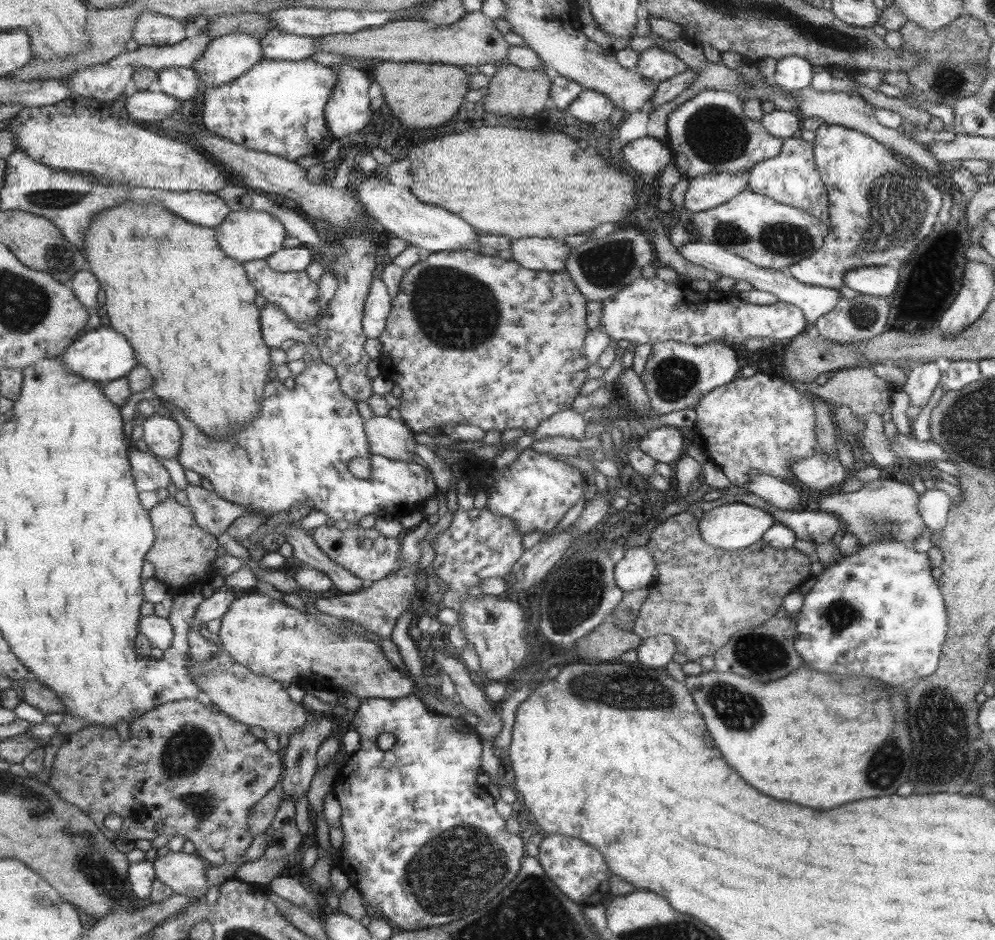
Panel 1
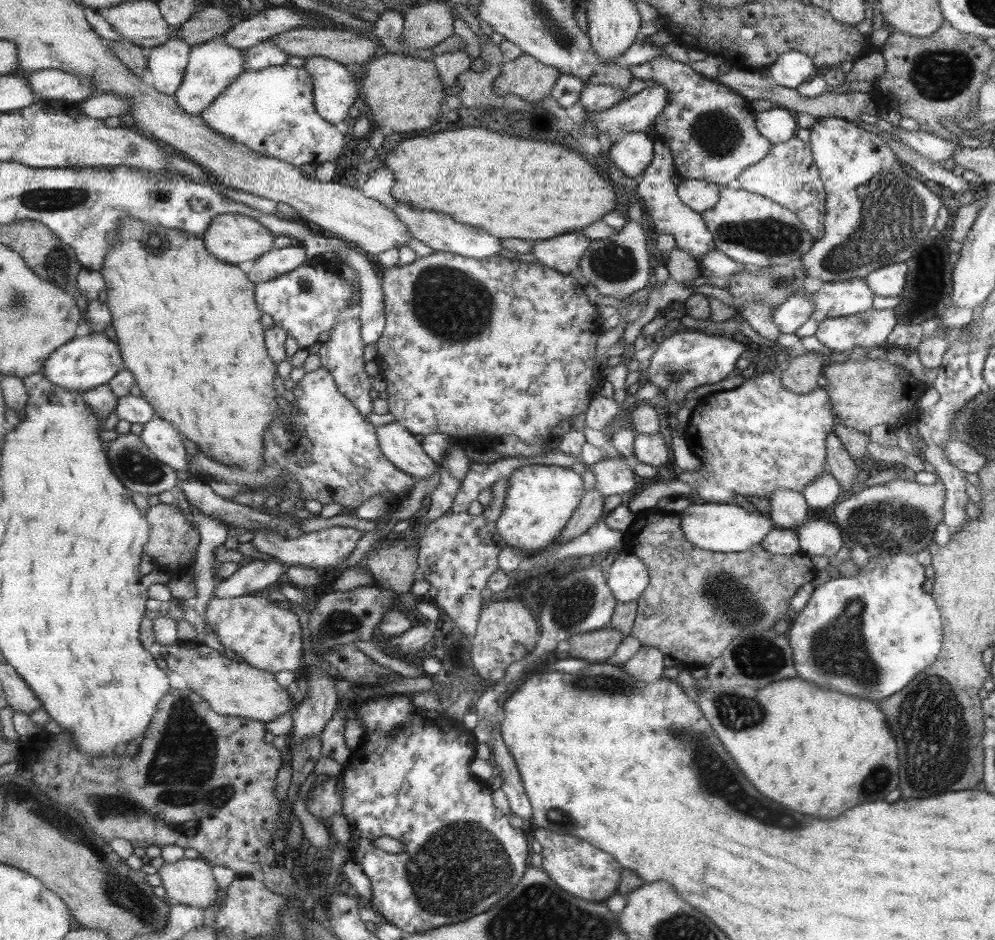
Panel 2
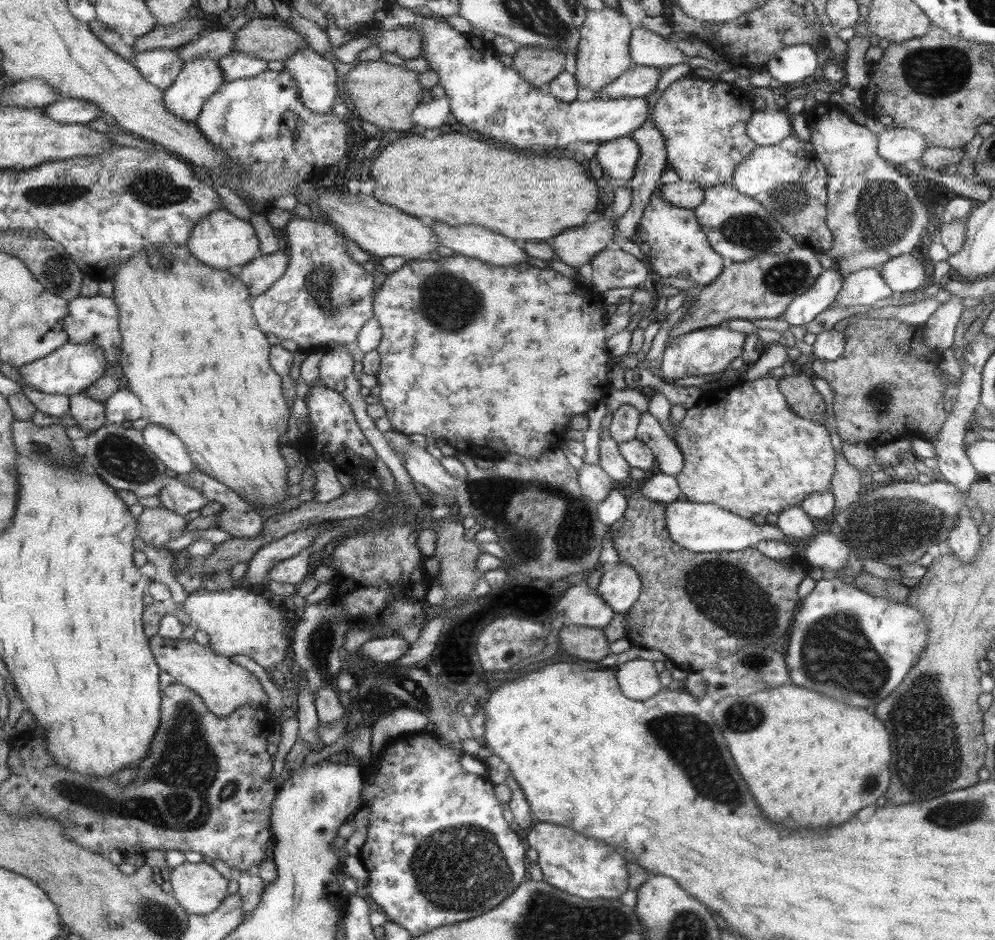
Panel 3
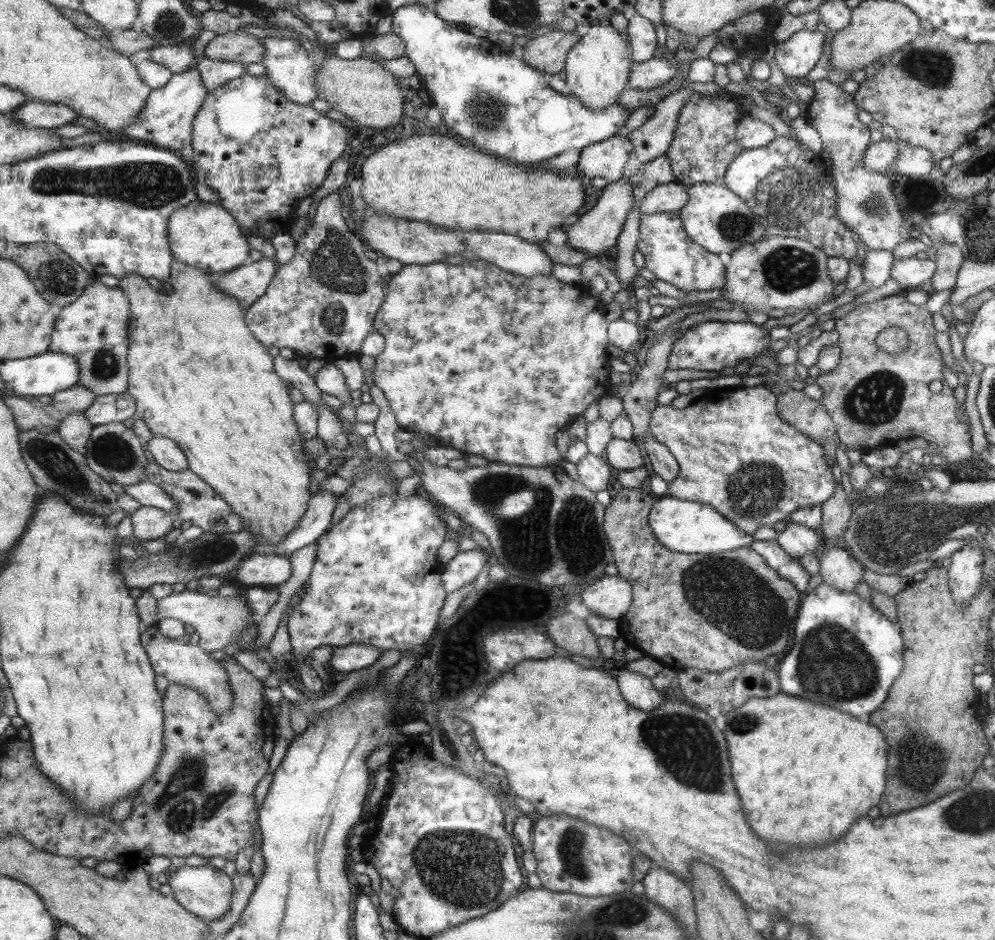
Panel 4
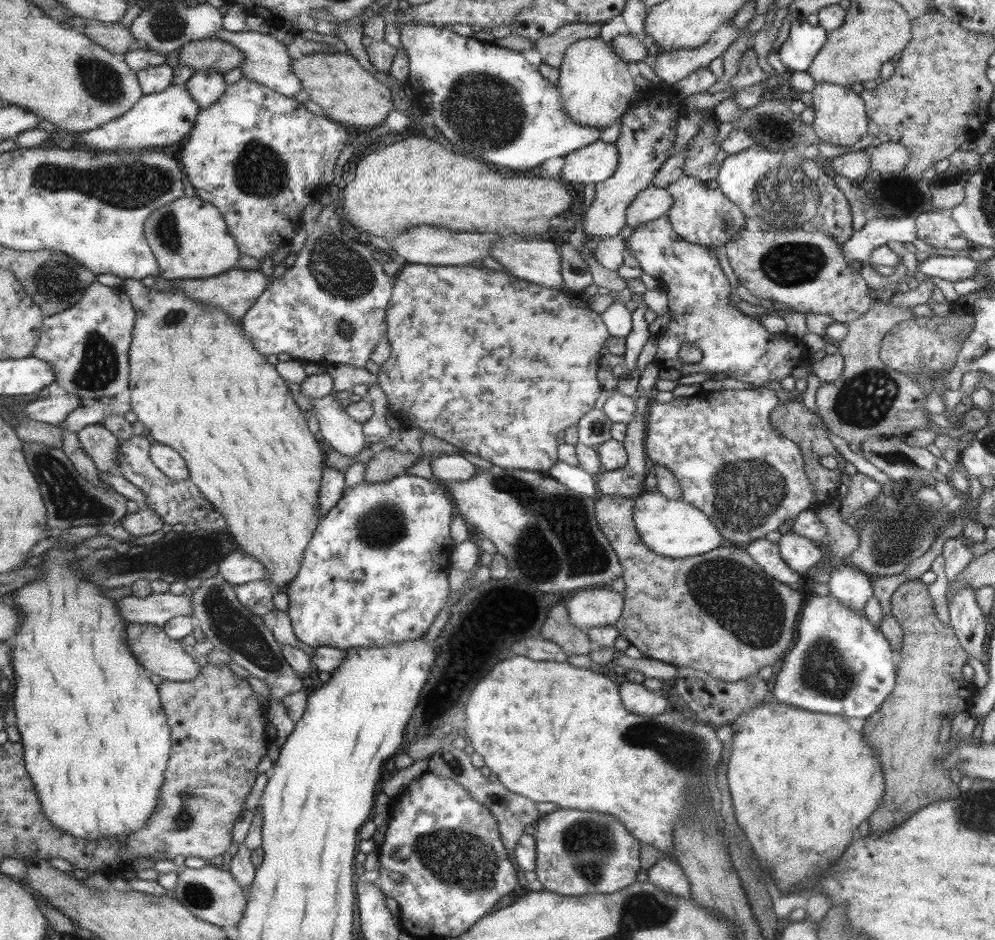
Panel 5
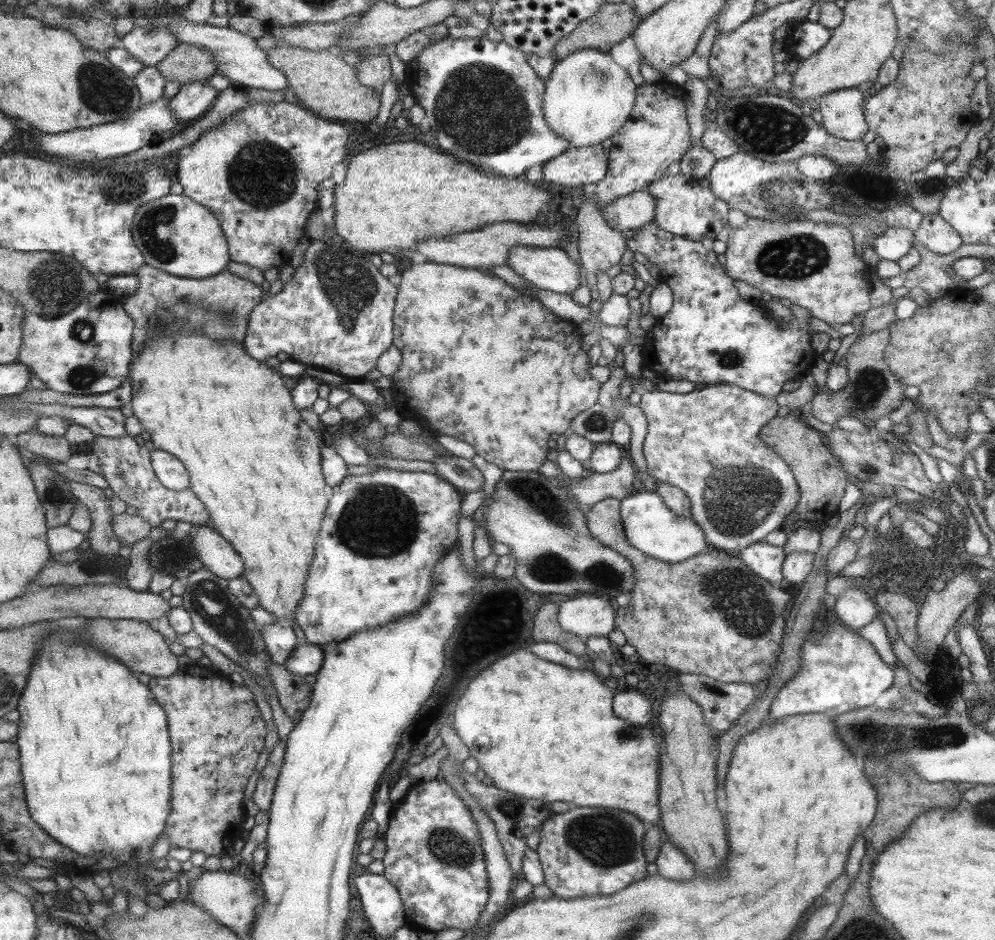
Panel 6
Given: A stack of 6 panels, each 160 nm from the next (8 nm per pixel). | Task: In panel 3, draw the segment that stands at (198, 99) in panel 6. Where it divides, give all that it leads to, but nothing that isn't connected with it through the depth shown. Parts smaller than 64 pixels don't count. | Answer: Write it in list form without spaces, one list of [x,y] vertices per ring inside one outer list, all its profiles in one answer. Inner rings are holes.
[[[233,53],[217,59],[224,74],[224,82],[249,79],[267,71],[267,61],[245,53]]]

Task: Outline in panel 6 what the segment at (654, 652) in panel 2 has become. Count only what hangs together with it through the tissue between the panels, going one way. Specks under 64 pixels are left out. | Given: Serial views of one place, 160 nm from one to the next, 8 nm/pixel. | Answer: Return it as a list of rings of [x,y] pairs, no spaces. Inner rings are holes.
[[[635,689],[614,696],[614,715],[629,722],[632,726],[643,727],[651,718],[651,704]]]

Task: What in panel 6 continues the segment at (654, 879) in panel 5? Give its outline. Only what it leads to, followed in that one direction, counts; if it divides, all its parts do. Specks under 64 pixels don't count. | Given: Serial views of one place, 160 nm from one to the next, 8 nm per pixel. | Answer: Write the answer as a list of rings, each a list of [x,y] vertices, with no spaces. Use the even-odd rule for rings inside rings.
[[[669,840],[660,844],[654,864],[657,866],[657,874],[667,880],[689,882],[697,874],[689,857]]]

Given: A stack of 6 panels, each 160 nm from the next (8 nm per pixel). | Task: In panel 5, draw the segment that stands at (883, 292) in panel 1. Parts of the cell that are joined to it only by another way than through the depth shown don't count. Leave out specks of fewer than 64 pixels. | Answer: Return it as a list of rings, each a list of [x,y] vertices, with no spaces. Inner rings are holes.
[[[965,253],[957,256],[931,256],[922,261],[917,269],[925,276],[937,276],[941,280],[957,282],[971,279],[976,274],[978,263]]]

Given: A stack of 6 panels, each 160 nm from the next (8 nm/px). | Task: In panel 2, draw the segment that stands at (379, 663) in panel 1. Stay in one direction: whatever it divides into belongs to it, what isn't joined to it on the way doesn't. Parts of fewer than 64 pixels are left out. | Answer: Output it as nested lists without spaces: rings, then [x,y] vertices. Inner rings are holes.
[[[251,594],[235,598],[213,597],[207,604],[206,620],[224,647],[259,670],[276,673],[307,668],[303,662],[303,632],[299,616],[267,596]]]

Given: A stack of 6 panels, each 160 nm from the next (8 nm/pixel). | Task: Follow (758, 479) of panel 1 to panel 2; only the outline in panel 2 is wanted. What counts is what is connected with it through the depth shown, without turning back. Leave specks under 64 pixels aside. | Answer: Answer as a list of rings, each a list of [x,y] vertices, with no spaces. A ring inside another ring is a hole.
[[[778,488],[772,492],[769,502],[769,518],[773,522],[773,527],[795,530],[807,521],[809,508],[801,493]]]

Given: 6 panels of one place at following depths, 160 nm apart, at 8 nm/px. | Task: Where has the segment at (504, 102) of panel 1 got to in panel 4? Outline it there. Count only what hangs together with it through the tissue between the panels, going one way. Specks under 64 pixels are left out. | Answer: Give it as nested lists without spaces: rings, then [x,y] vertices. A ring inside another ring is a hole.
[[[547,31],[525,43],[518,55],[535,70],[550,76],[563,70],[566,56],[578,39],[575,31]]]

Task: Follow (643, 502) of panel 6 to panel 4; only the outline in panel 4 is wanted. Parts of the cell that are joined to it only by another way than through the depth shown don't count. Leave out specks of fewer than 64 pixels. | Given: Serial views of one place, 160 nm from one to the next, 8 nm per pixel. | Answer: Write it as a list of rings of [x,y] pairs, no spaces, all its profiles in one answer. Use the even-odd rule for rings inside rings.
[[[669,496],[658,497],[658,500],[653,502],[649,512],[649,524],[651,533],[657,537],[659,544],[671,552],[681,554],[710,555],[747,547],[752,541],[751,535],[739,531],[710,506]]]

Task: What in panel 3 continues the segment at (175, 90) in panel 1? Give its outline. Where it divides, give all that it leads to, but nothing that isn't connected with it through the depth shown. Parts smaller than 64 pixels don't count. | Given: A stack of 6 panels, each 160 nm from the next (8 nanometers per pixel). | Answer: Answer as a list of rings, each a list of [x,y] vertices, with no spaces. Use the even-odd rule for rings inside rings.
[[[158,49],[134,55],[136,67],[157,88],[166,91],[184,67],[177,49]]]

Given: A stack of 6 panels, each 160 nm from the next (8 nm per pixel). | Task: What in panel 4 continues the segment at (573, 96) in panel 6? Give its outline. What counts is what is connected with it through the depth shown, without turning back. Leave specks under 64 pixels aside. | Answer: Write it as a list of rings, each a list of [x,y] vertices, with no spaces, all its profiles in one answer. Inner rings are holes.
[[[604,20],[605,25],[595,22],[588,33],[576,41],[566,56],[565,73],[566,92],[578,97],[587,110],[597,112],[617,102],[617,96],[623,92],[629,74],[629,50],[623,37]]]

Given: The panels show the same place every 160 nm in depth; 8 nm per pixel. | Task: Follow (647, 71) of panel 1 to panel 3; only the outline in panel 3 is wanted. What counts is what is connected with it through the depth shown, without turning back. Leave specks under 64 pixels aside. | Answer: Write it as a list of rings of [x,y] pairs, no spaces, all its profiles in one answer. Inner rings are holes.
[[[683,76],[676,81],[673,81],[660,95],[656,100],[656,103],[652,110],[652,115],[650,119],[653,121],[655,128],[659,130],[664,138],[664,143],[666,146],[666,164],[671,169],[673,169],[678,176],[678,180],[690,181],[692,184],[695,184],[705,190],[707,188],[716,186],[716,185],[725,185],[727,180],[731,179],[733,176],[734,168],[754,150],[755,143],[746,135],[746,122],[747,119],[753,114],[752,108],[752,98],[745,92],[739,90],[736,86],[730,83],[722,82],[721,80],[704,80],[699,79],[698,77],[687,77]]]

